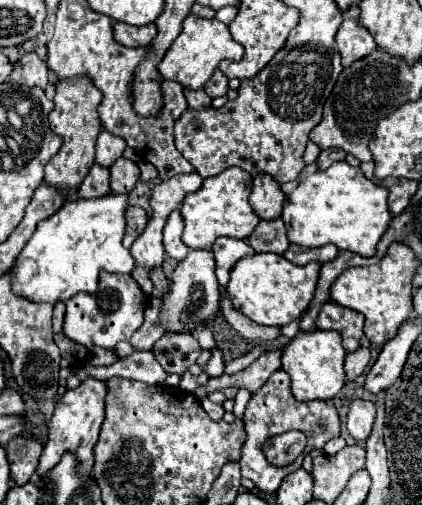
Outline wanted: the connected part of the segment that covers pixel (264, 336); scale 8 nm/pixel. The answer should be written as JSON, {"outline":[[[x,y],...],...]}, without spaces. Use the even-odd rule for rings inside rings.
{"outline":[[[223,294],[223,302],[221,302],[221,314],[225,316],[225,320],[247,340],[259,340],[259,342],[267,342],[267,340],[275,340],[281,334],[281,328],[267,328],[261,324],[251,322],[247,316],[239,314],[233,306],[231,300],[227,298],[227,294]]]}

